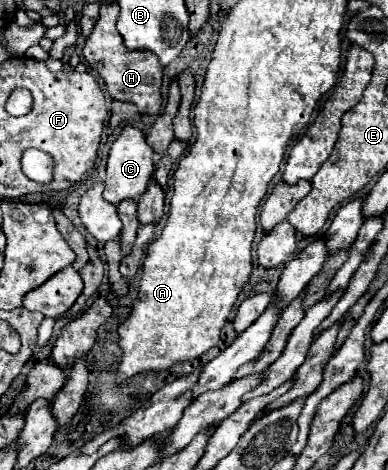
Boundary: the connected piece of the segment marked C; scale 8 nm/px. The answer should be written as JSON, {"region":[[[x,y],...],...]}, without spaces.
{"region":[[[124,126],[120,136],[112,144],[106,162],[108,162],[108,168],[106,168],[106,180],[104,180],[106,184],[104,198],[112,204],[118,204],[124,198],[138,200],[148,188],[154,174],[154,150],[146,144],[144,134],[134,126]]]}

